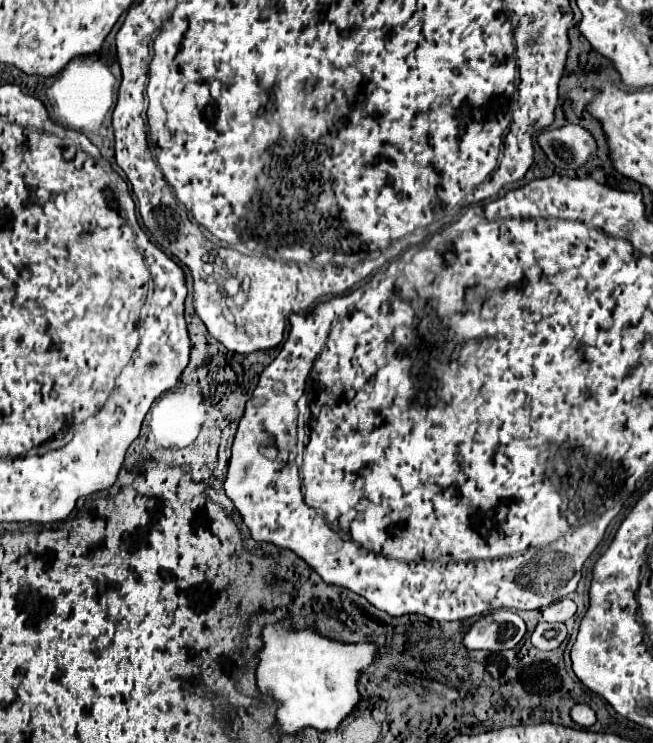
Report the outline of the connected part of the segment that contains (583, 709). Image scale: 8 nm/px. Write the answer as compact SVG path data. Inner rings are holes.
M574 705L572 709L570 709L570 717L580 725L580 727L590 727L590 725L594 725L594 721L596 721L596 715L594 715L594 711L588 707L588 705Z

